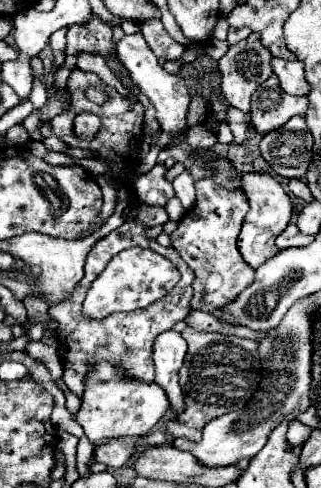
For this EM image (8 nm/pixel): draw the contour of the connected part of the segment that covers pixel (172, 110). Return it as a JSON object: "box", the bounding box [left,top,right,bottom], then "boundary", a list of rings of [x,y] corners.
{"box":[116,33,190,135],"boundary":[[[134,33],[134,35],[124,35],[118,41],[116,47],[116,55],[120,59],[120,63],[128,69],[130,79],[140,87],[140,91],[150,99],[150,103],[156,107],[156,119],[160,123],[160,129],[164,133],[174,133],[180,135],[188,129],[186,125],[186,113],[188,113],[188,103],[190,103],[190,95],[188,95],[188,87],[184,83],[184,79],[180,75],[170,75],[162,69],[162,65],[158,65],[156,55],[152,53],[152,49],[148,47],[148,43],[144,41],[142,33]]]}

